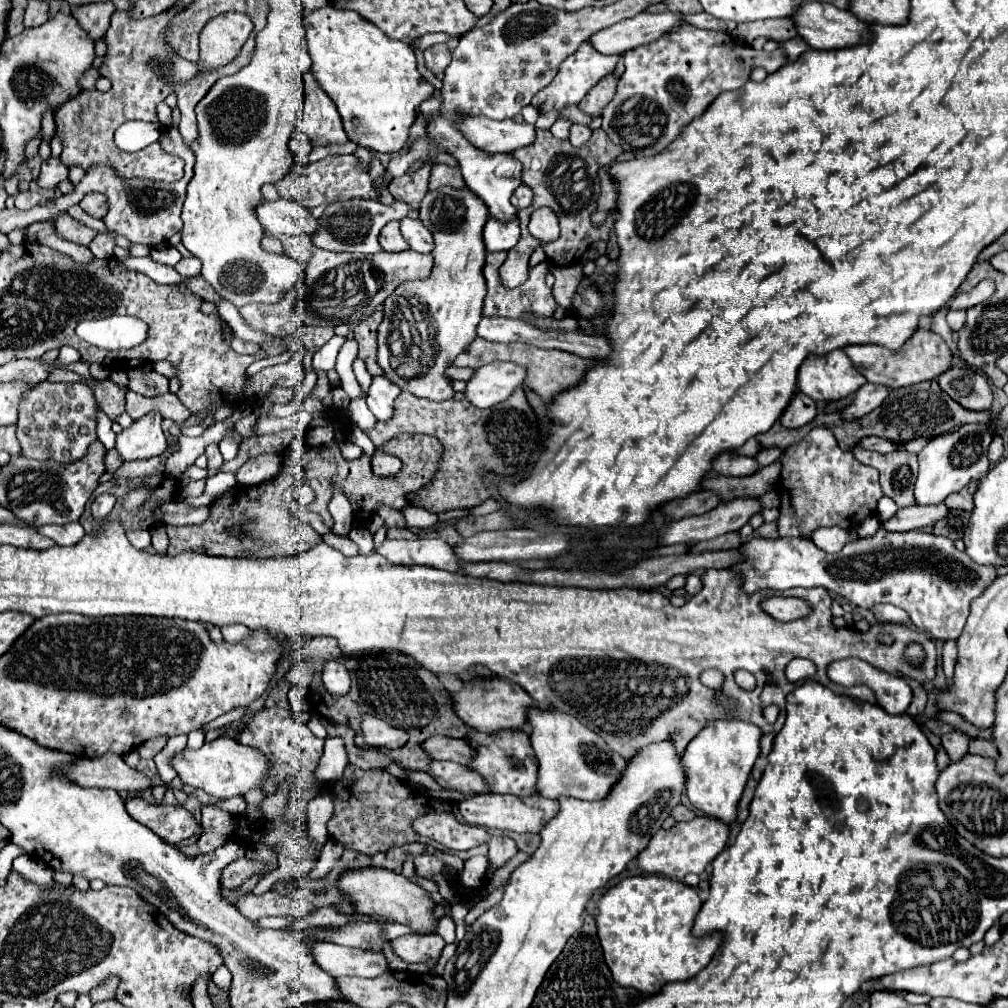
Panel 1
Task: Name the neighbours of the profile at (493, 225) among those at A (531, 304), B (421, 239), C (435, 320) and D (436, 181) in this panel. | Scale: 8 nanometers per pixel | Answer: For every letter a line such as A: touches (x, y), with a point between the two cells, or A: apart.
A: touches (496, 251)
B: apart
C: touches (482, 235)
D: apart

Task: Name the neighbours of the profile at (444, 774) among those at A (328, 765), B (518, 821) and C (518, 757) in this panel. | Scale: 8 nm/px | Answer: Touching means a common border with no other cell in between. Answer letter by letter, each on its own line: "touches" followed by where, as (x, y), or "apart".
A: apart
B: touches (482, 793)
C: touches (480, 776)

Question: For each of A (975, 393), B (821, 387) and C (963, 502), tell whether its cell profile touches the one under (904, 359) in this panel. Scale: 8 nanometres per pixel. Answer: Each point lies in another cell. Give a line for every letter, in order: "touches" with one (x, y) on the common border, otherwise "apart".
A: touches (943, 372)
B: touches (854, 365)
C: apart

